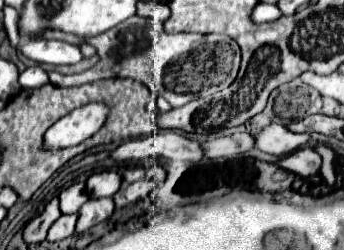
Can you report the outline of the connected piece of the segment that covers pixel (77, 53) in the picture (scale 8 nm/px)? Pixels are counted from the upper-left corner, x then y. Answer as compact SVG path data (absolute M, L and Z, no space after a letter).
M44 39L22 41L20 51L32 61L48 65L72 65L84 59L80 47L70 45L66 41L44 41Z

